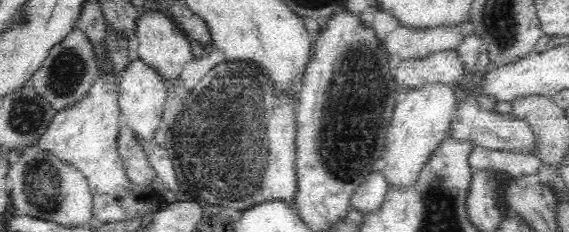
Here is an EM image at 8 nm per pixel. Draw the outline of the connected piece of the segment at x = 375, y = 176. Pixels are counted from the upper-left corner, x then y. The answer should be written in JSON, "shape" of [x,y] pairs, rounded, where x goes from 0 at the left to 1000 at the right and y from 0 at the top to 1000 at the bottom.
{"shape":[[[661,737],[647,750],[640,784],[622,823],[615,879],[638,927],[659,909],[675,853],[682,784],[671,741]]]}

